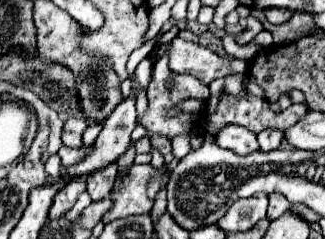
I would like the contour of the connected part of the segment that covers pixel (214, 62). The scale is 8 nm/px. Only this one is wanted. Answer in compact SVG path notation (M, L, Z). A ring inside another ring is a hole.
M179 37L173 39L169 65L177 73L193 75L203 85L209 85L211 81L215 81L219 77L225 77L229 73L243 71L243 61L241 59L231 59L227 55L221 57L207 47L201 47L193 41L183 41Z

